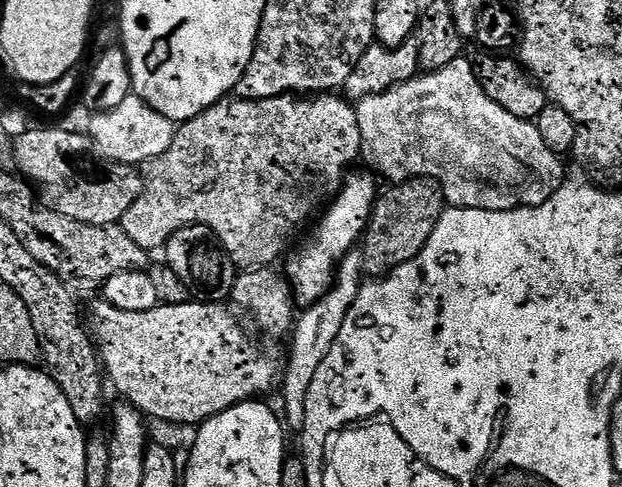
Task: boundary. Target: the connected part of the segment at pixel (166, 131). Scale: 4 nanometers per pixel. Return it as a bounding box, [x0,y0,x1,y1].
[89,93,176,167]

